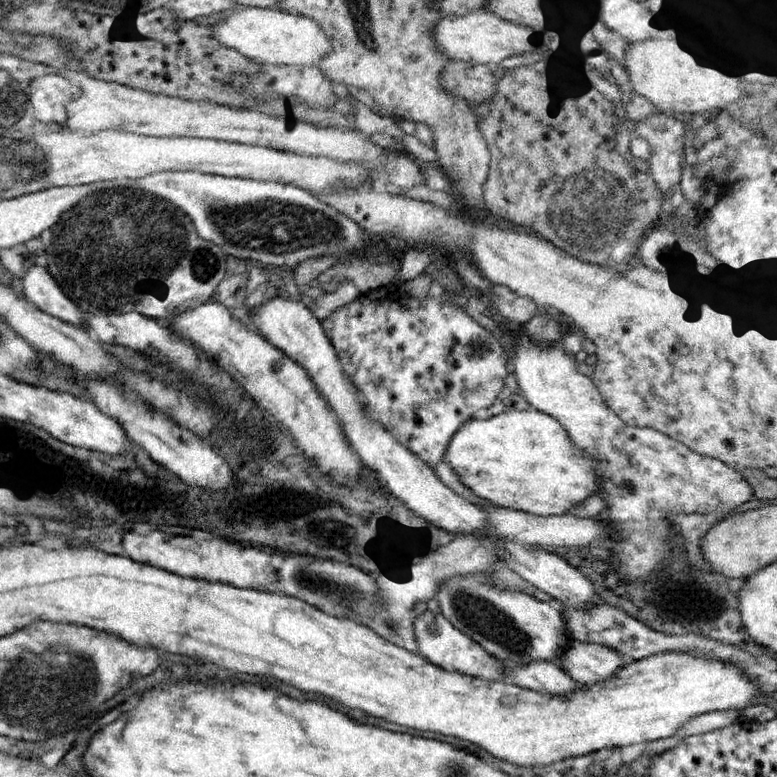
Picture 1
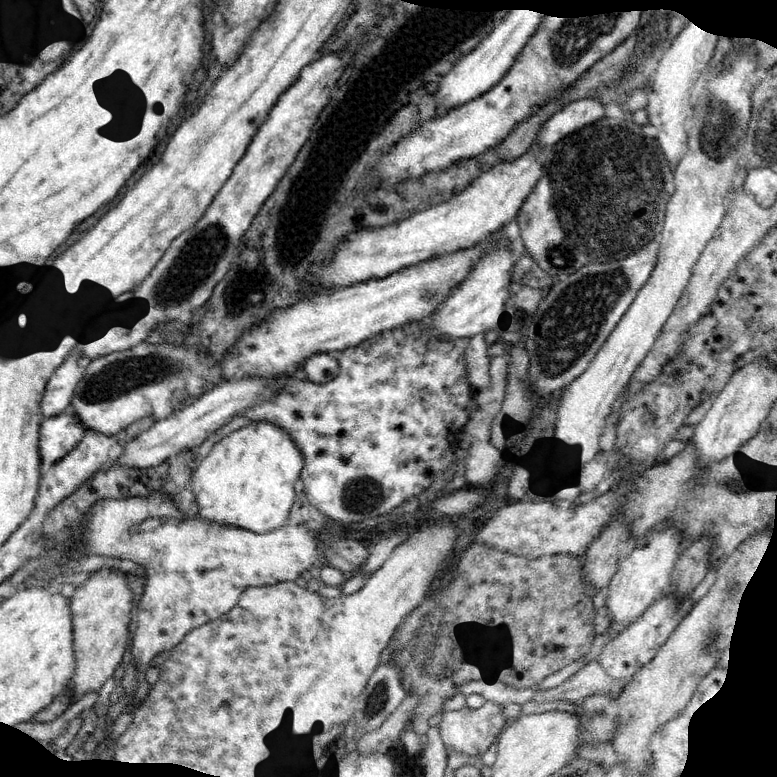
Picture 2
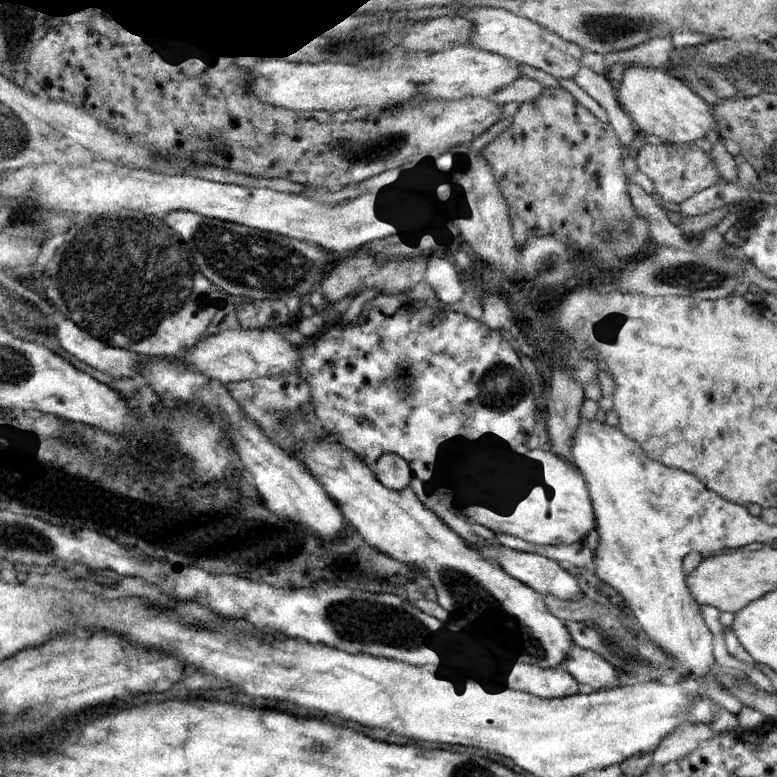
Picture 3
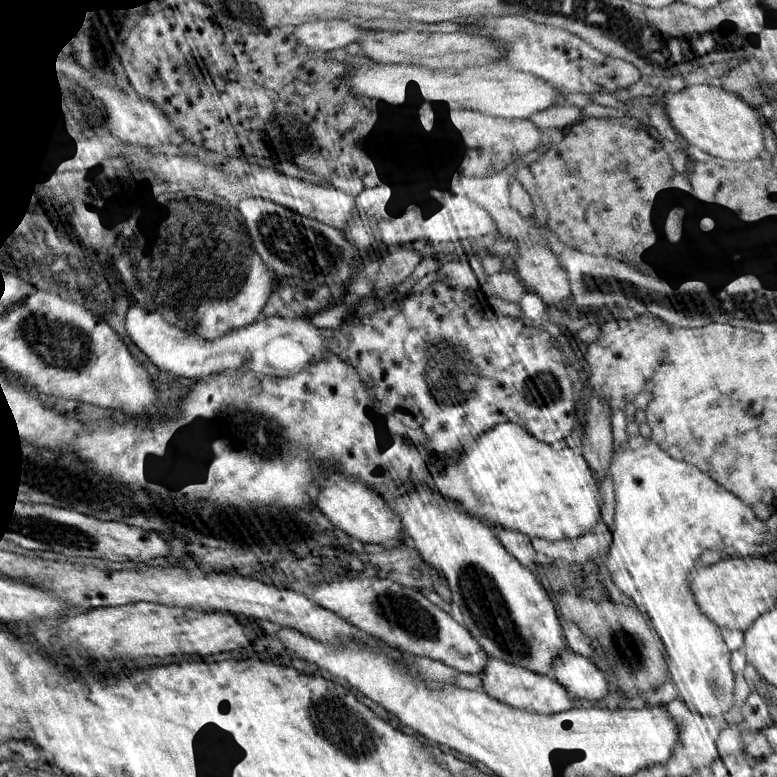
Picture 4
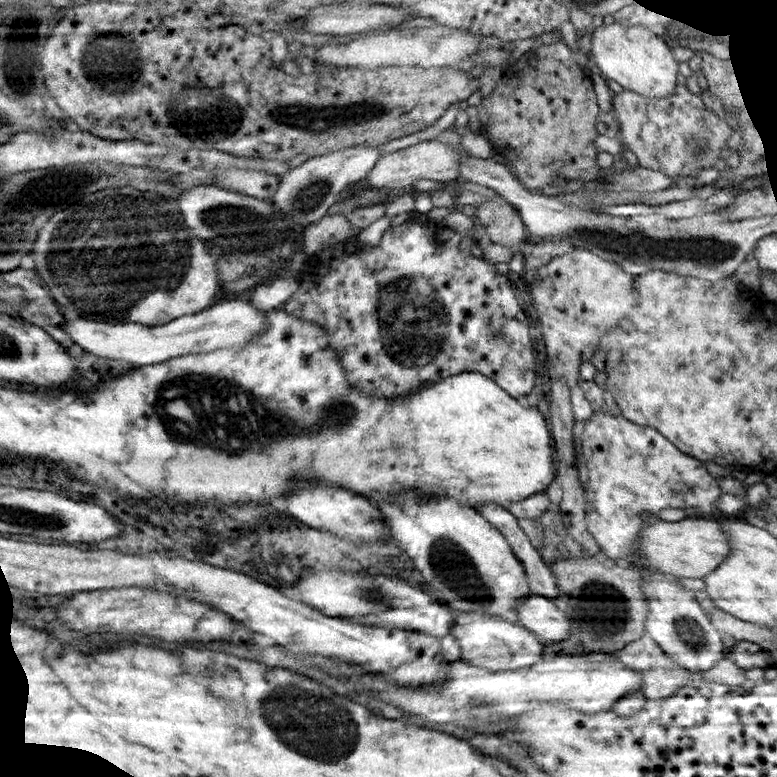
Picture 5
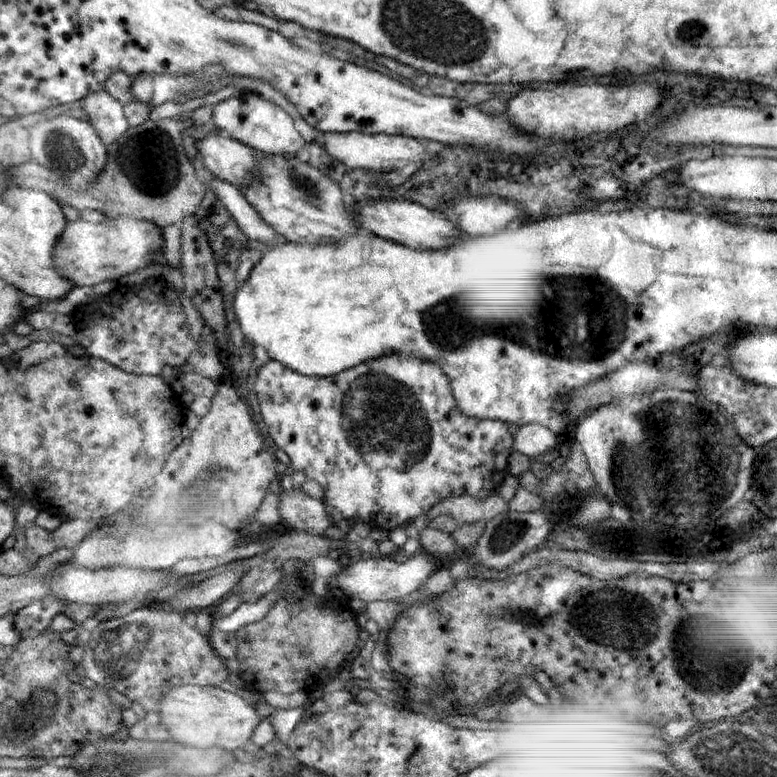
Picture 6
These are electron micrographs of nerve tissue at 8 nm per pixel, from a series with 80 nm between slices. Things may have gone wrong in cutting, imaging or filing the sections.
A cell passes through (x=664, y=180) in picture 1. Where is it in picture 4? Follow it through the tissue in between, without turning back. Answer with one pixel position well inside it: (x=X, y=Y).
(x=737, y=196)

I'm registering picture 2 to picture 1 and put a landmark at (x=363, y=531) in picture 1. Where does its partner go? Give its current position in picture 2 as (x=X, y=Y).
(x=232, y=321)

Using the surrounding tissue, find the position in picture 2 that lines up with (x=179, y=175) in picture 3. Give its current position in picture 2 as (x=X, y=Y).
(x=686, y=282)

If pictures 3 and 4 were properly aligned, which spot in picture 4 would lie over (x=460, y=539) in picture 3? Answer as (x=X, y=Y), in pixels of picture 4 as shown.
(x=485, y=533)

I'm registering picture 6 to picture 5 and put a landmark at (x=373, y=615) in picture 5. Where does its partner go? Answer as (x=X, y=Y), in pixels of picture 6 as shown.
(x=379, y=139)

